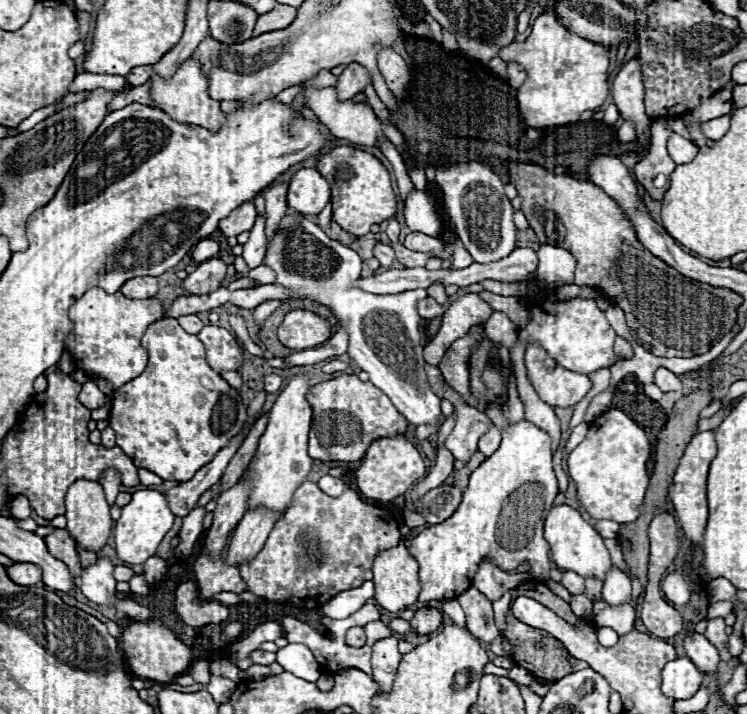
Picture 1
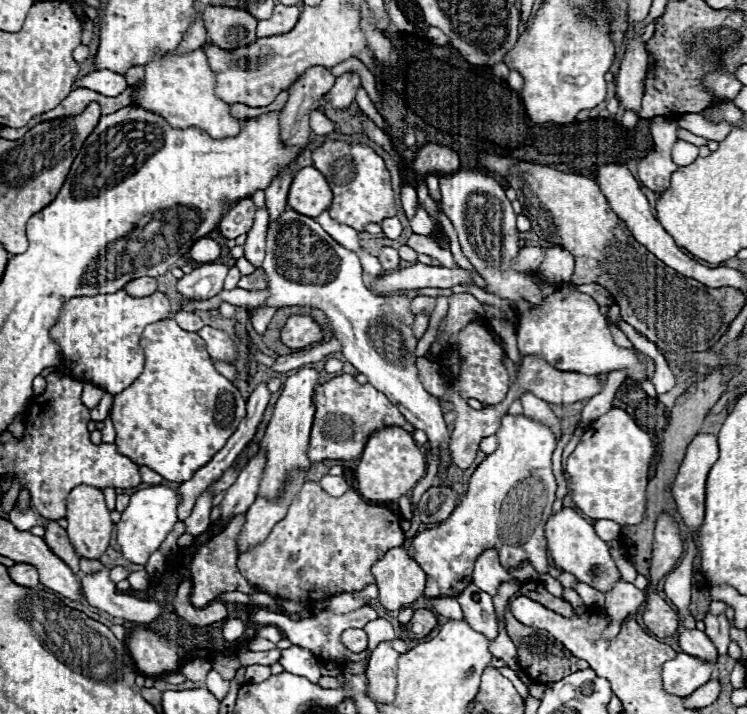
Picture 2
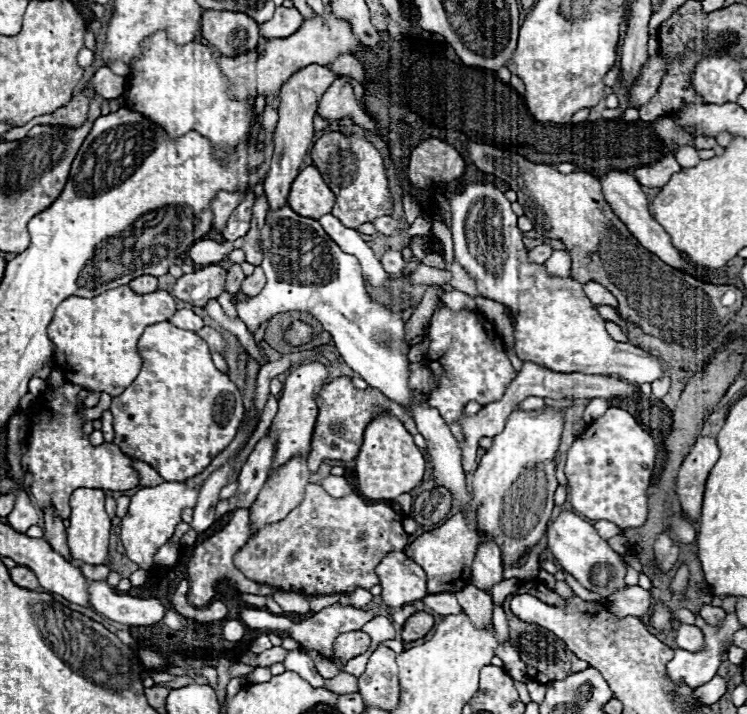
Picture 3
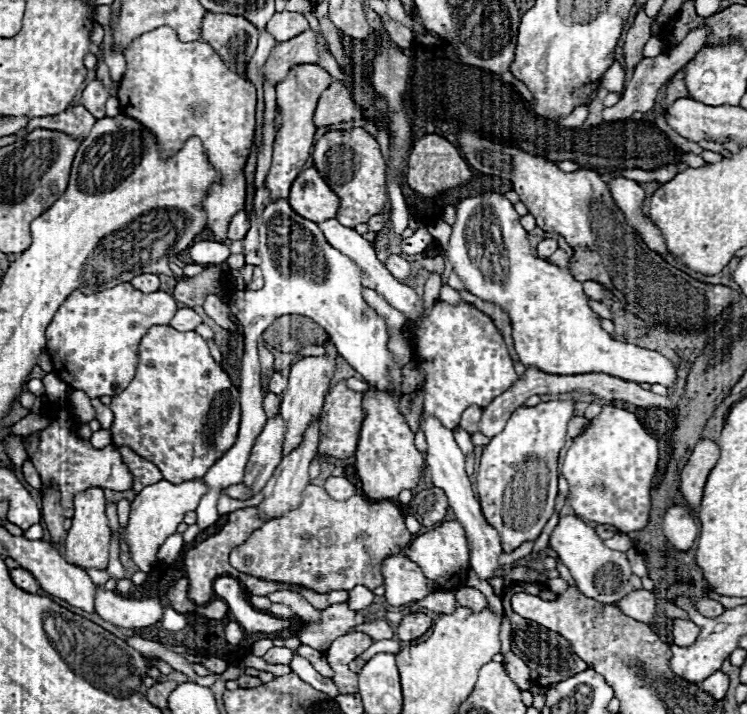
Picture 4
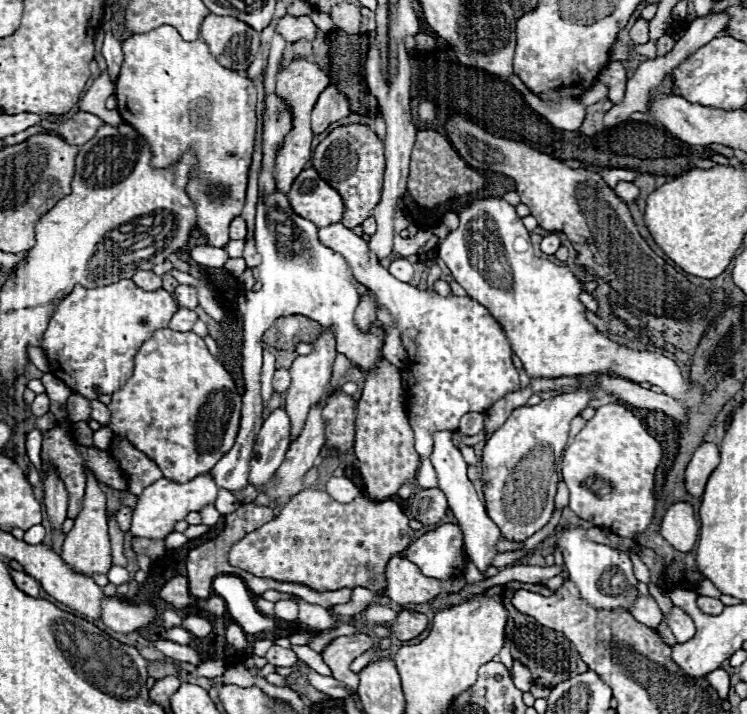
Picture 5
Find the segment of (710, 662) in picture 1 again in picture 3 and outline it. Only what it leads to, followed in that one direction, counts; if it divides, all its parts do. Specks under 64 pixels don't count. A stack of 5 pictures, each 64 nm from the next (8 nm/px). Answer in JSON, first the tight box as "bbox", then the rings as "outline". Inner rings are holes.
{"bbox":[676,624,704,652],"outline":[[[680,624],[676,630],[676,644],[684,650],[690,650],[690,652],[700,650],[704,646],[702,630],[692,624]]]}

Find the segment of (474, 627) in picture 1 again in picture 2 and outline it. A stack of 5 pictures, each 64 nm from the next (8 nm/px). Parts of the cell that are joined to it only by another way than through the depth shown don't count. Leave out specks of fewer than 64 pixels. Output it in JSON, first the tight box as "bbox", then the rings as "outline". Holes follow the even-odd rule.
{"bbox":[456,584,498,640],"outline":[[[470,584],[456,598],[462,604],[464,618],[472,629],[484,634],[490,640],[498,636],[493,599],[486,592],[480,592],[480,588]]]}

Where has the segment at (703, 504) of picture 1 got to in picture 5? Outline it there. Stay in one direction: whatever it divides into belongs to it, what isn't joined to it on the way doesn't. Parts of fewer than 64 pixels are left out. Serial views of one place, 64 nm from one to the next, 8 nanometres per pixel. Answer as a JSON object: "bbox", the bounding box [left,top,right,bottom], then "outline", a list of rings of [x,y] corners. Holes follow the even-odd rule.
{"bbox":[686,442,720,498],"outline":[[[704,442],[694,452],[694,456],[686,468],[686,490],[694,498],[700,498],[704,494],[704,486],[718,464],[720,464],[720,452],[718,452],[716,444]]]}

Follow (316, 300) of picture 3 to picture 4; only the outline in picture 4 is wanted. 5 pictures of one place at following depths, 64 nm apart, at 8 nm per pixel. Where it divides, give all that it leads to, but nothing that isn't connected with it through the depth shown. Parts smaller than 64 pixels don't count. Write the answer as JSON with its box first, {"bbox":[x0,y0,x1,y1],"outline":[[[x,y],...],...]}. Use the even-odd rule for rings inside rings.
{"bbox":[196,198,402,528],"outline":[[[284,198],[272,200],[262,210],[258,232],[260,232],[258,252],[262,254],[260,268],[264,274],[264,288],[258,292],[238,291],[229,303],[232,313],[236,314],[236,318],[244,326],[244,358],[240,370],[240,404],[242,404],[240,432],[236,444],[204,476],[204,482],[210,486],[210,490],[206,496],[202,496],[196,508],[198,514],[196,524],[200,528],[208,528],[218,520],[216,500],[220,490],[234,484],[242,484],[252,444],[266,424],[266,414],[262,410],[264,396],[260,390],[258,338],[276,318],[286,314],[300,314],[318,322],[330,334],[338,354],[356,372],[360,372],[368,384],[380,390],[396,388],[400,392],[402,382],[400,368],[394,364],[394,358],[386,348],[390,338],[388,328],[384,320],[362,298],[358,266],[348,256],[340,254],[326,242],[318,224],[298,216]]]}

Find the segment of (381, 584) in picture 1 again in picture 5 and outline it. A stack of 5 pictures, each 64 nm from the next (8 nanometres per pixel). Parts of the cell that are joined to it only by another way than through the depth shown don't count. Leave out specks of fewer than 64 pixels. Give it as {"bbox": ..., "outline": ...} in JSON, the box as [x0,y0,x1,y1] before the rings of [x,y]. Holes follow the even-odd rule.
{"bbox":[386,556,466,604],"outline":[[[394,556],[386,566],[386,592],[396,604],[428,604],[440,594],[458,592],[466,586],[464,576],[452,580],[432,580],[420,568],[400,556]]]}

